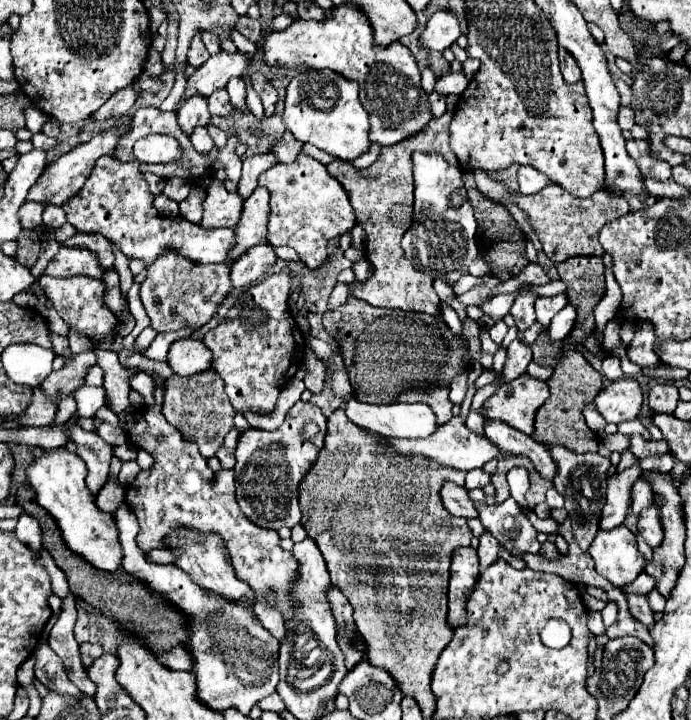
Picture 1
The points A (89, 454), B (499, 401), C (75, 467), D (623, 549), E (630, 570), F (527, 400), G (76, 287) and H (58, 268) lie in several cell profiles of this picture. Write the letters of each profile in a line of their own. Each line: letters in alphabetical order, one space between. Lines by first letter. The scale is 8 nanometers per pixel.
A
B F
C
D E
G
H

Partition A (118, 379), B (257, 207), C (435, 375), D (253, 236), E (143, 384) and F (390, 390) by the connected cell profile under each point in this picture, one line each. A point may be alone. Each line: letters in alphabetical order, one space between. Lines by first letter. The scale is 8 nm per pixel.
A
B D
C F
E

